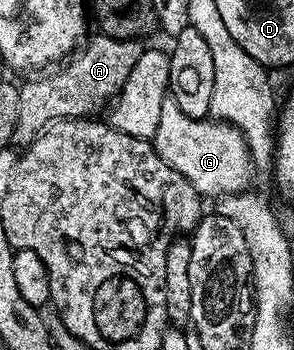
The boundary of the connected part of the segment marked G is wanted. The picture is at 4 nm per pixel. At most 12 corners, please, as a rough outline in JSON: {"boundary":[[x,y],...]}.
{"boundary":[[172,101],[152,140],[203,197],[247,190],[250,150],[231,123]]}

